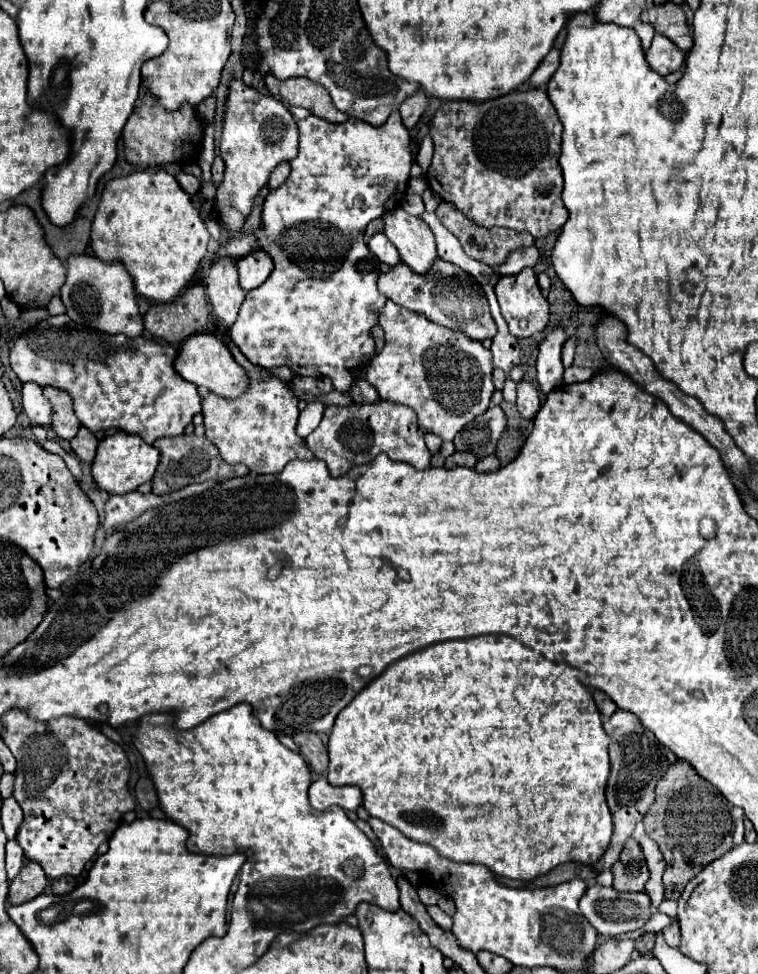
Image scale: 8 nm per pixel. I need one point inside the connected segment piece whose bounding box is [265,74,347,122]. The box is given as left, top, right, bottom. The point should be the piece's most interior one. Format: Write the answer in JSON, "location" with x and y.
{"location":[302,92]}

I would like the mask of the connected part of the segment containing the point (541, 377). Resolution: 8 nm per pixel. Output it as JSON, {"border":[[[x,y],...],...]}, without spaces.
{"border":[[[555,324],[551,332],[539,342],[539,356],[537,356],[537,382],[541,392],[547,396],[551,390],[563,384],[563,362],[561,362],[561,348],[565,342],[565,328]]]}

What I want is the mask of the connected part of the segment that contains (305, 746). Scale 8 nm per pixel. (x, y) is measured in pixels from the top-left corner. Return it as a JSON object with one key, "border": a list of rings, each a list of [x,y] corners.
{"border":[[[297,732],[293,736],[293,742],[299,746],[299,752],[307,760],[311,770],[317,774],[325,774],[329,758],[327,758],[327,748],[323,746],[321,738],[315,732]]]}

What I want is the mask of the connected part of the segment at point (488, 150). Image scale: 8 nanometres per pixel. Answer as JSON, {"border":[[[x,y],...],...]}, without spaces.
{"border":[[[541,88],[525,92],[515,90],[485,102],[445,102],[431,120],[435,154],[427,172],[429,188],[483,228],[503,226],[517,232],[529,232],[533,238],[543,238],[561,230],[569,216],[561,202],[561,132],[563,124],[547,92]]]}

